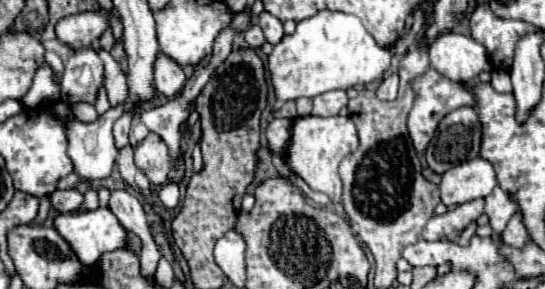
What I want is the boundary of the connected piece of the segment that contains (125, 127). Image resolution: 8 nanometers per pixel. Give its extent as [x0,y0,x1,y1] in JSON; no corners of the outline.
[114,110,134,148]

